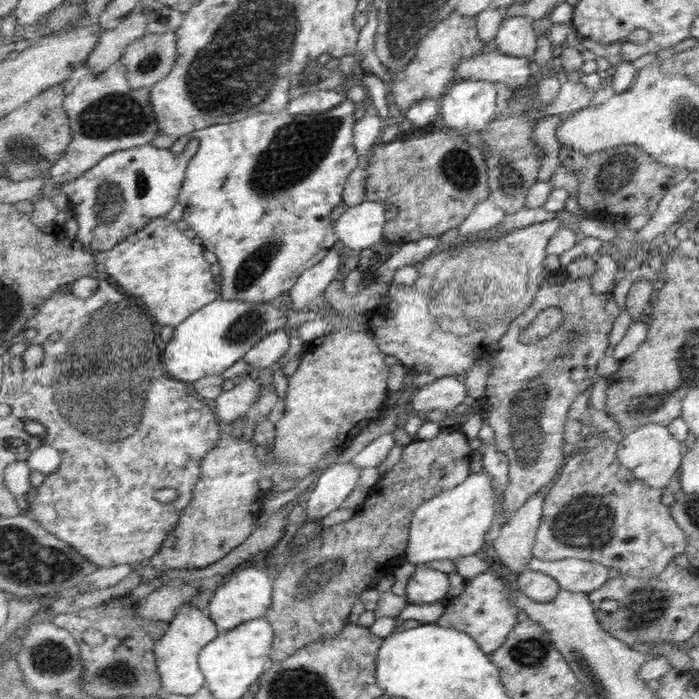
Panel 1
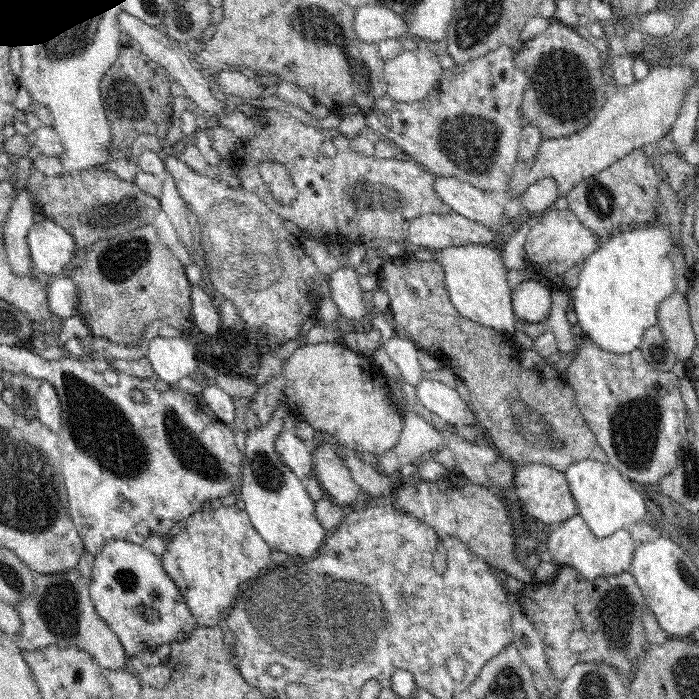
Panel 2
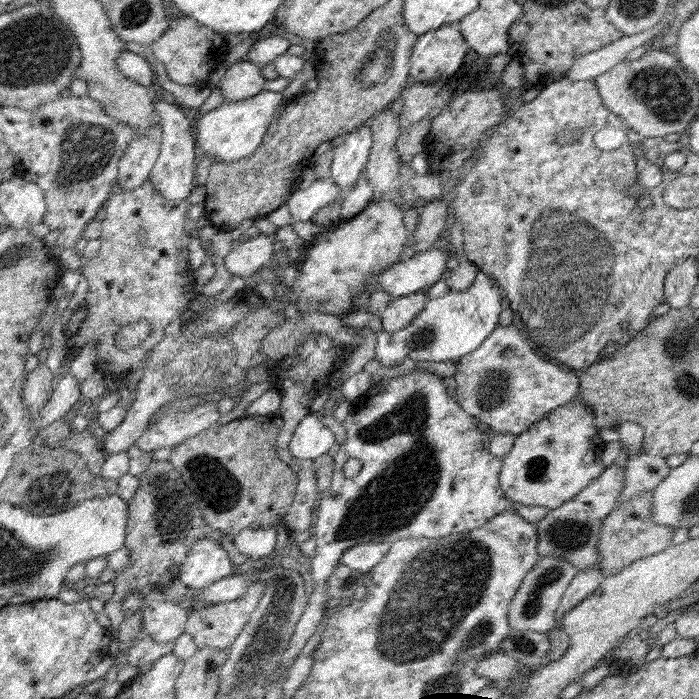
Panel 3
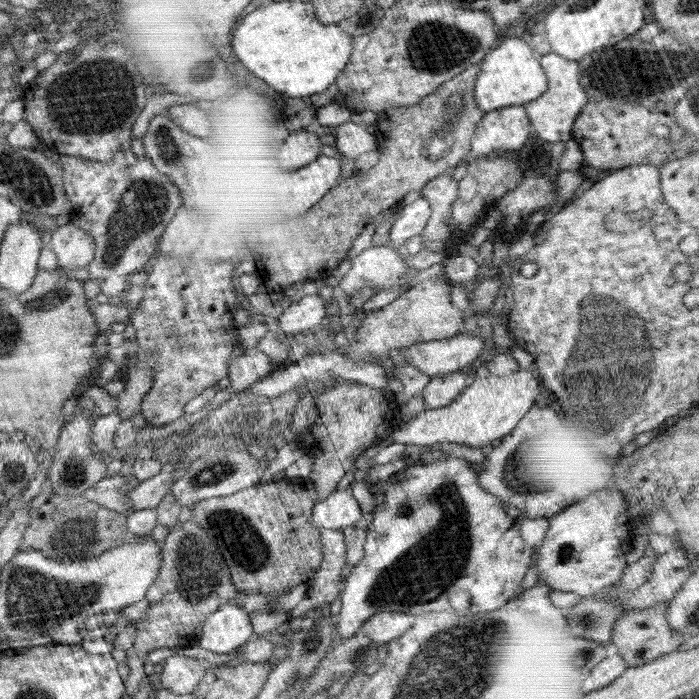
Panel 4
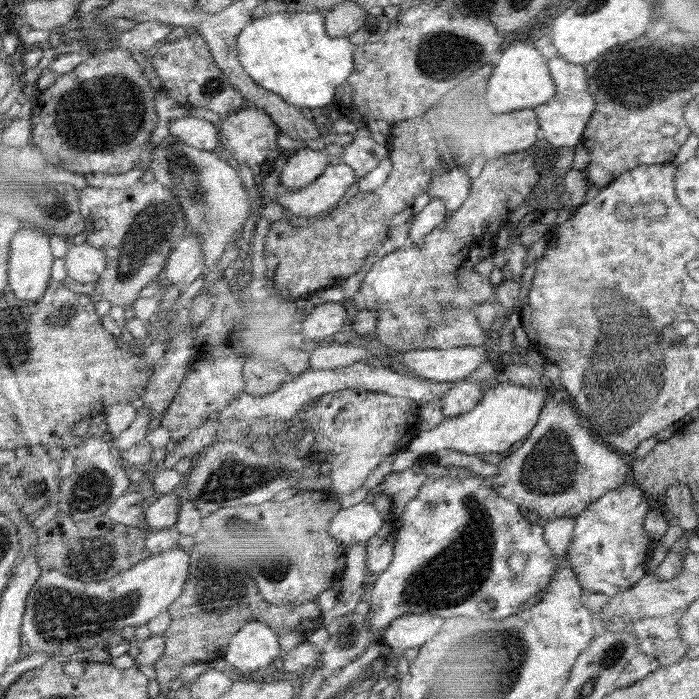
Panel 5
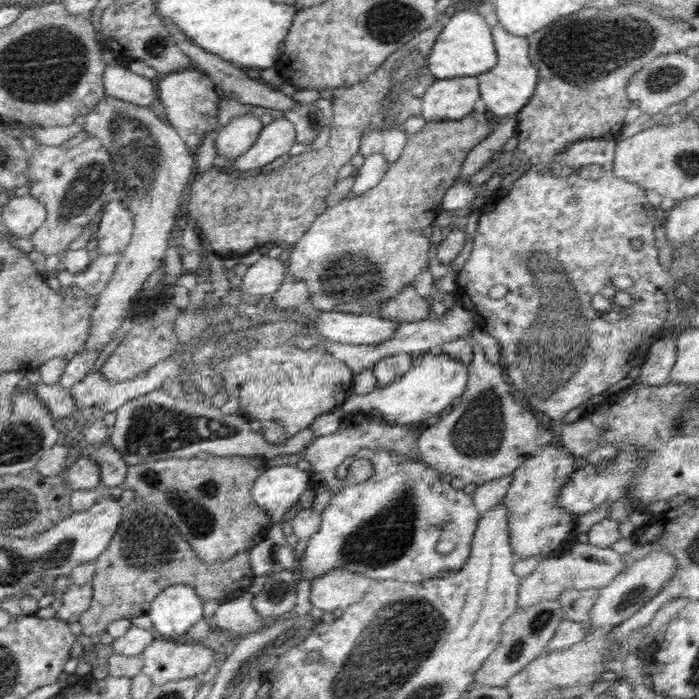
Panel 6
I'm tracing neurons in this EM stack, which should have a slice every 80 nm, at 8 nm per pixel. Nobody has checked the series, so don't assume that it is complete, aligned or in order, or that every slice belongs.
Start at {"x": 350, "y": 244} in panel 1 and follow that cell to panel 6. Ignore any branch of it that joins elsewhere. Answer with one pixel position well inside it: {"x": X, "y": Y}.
{"x": 279, "y": 489}

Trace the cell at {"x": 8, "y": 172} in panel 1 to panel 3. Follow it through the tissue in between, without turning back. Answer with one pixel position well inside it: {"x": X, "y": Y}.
{"x": 628, "y": 534}

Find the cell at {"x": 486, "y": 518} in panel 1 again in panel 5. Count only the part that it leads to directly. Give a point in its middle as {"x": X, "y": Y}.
{"x": 326, "y": 192}

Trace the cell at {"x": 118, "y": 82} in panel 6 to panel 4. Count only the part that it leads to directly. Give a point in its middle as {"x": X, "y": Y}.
{"x": 193, "y": 120}

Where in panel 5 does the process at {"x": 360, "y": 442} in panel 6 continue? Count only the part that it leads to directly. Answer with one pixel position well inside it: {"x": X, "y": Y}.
{"x": 399, "y": 489}

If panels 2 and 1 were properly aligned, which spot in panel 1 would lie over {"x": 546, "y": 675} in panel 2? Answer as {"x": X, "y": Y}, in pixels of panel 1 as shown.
{"x": 56, "y": 605}

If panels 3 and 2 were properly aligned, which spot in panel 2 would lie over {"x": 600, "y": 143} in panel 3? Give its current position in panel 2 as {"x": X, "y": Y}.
{"x": 452, "y": 655}

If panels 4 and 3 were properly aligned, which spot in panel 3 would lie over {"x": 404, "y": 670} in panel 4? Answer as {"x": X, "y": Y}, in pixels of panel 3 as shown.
{"x": 386, "y": 597}

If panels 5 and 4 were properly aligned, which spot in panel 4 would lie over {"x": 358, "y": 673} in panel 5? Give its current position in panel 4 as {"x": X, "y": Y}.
{"x": 332, "y": 665}

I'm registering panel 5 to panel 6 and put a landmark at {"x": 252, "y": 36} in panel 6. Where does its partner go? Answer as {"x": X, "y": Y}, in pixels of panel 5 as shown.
{"x": 309, "y": 77}

